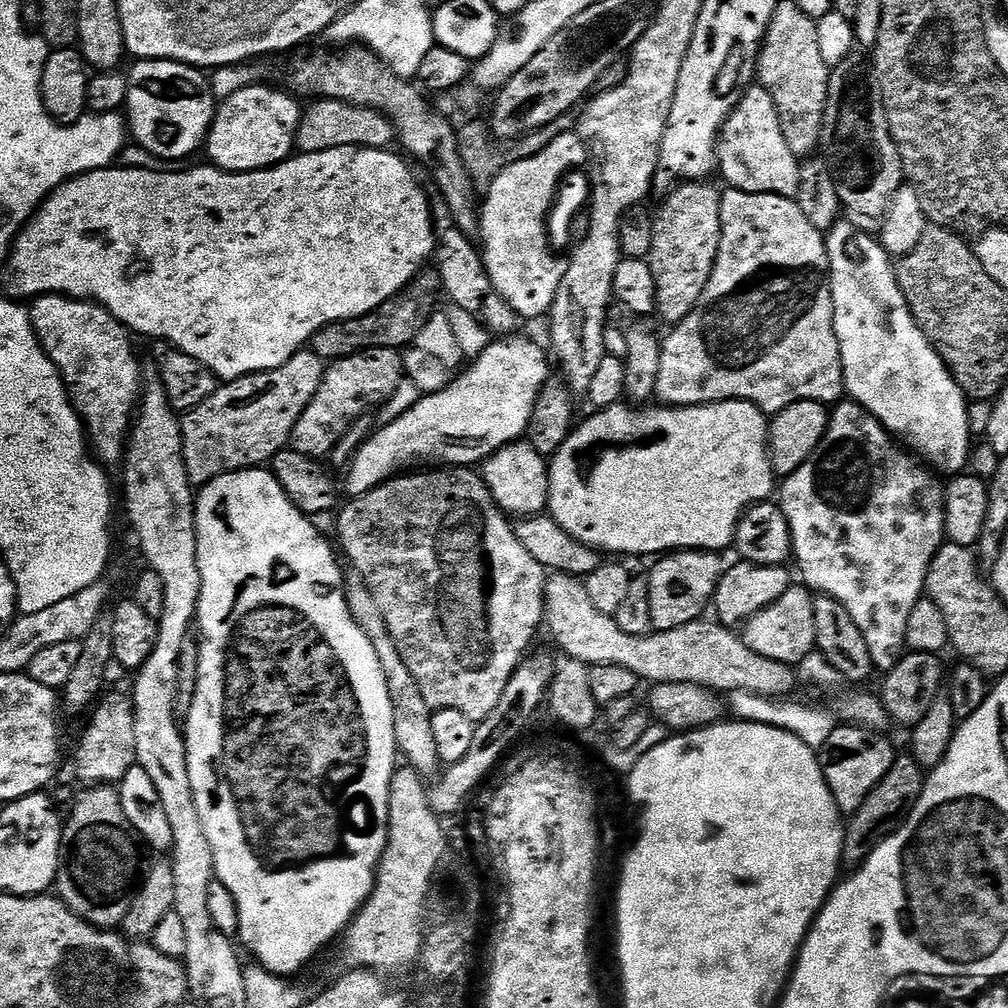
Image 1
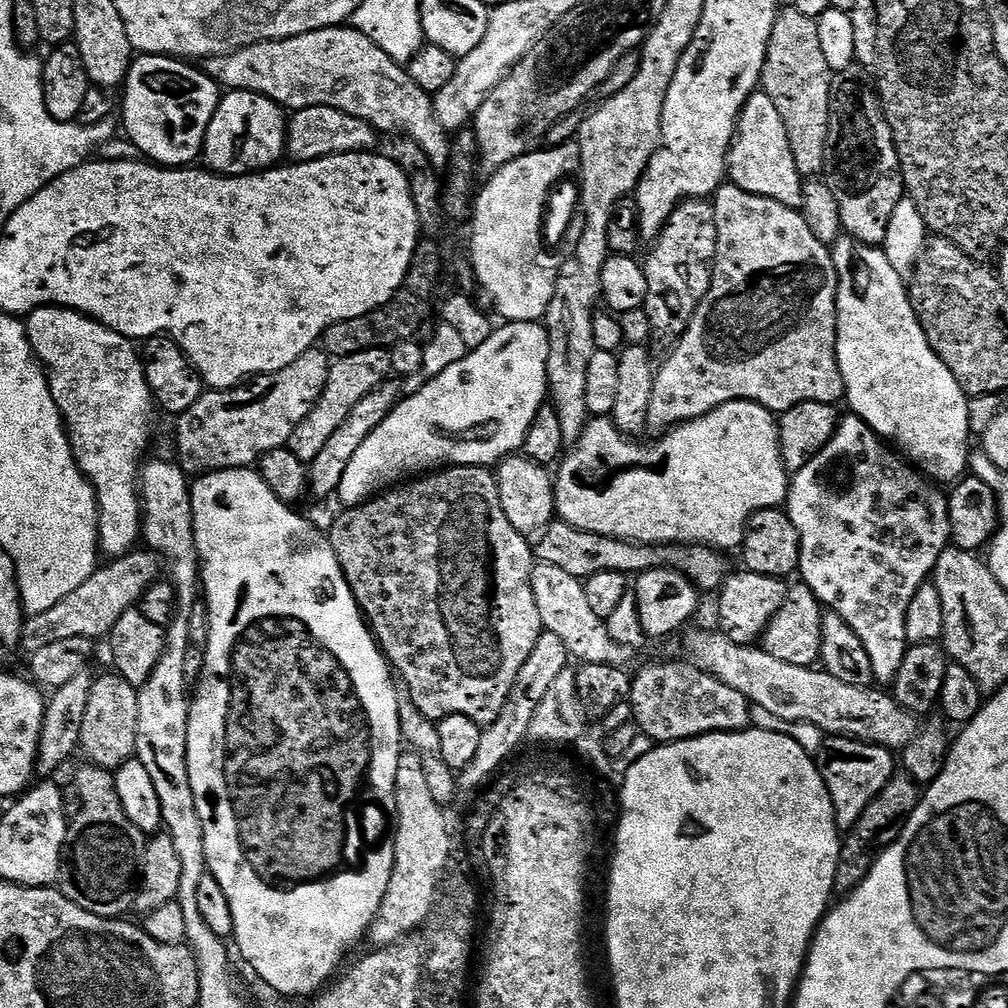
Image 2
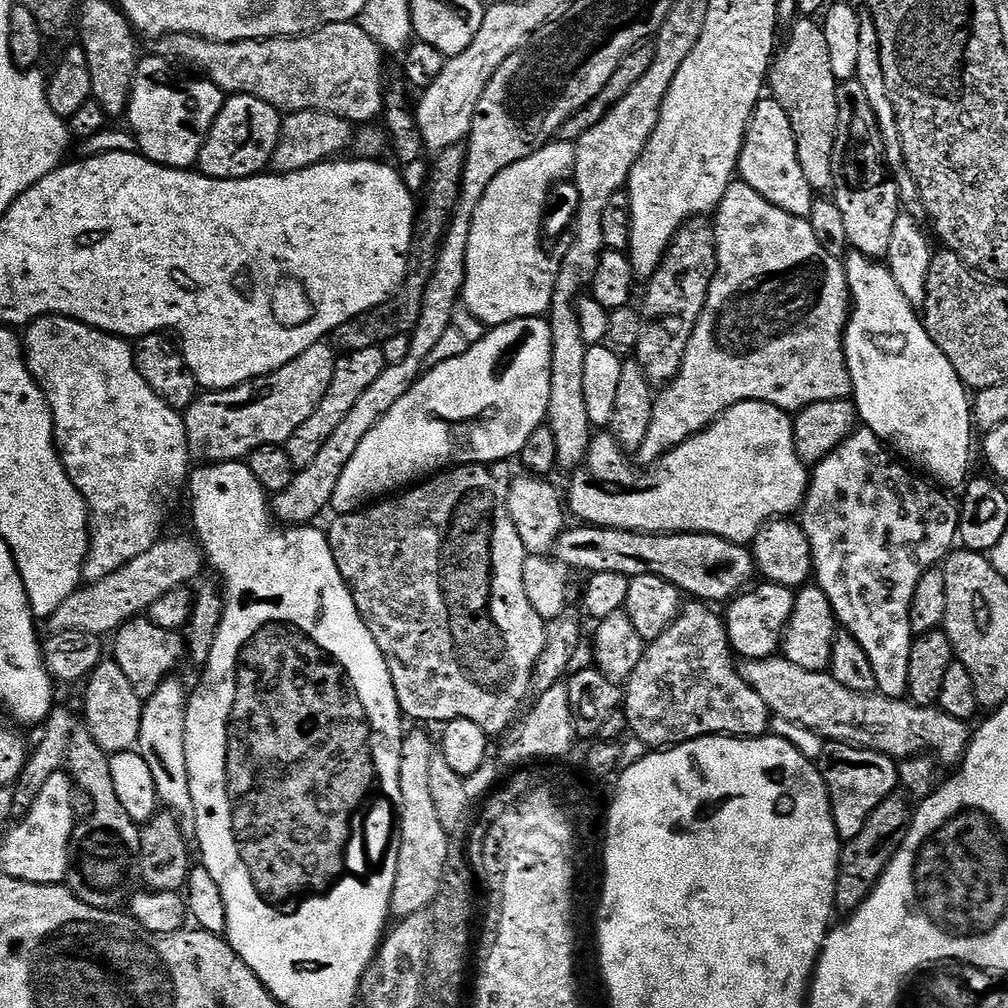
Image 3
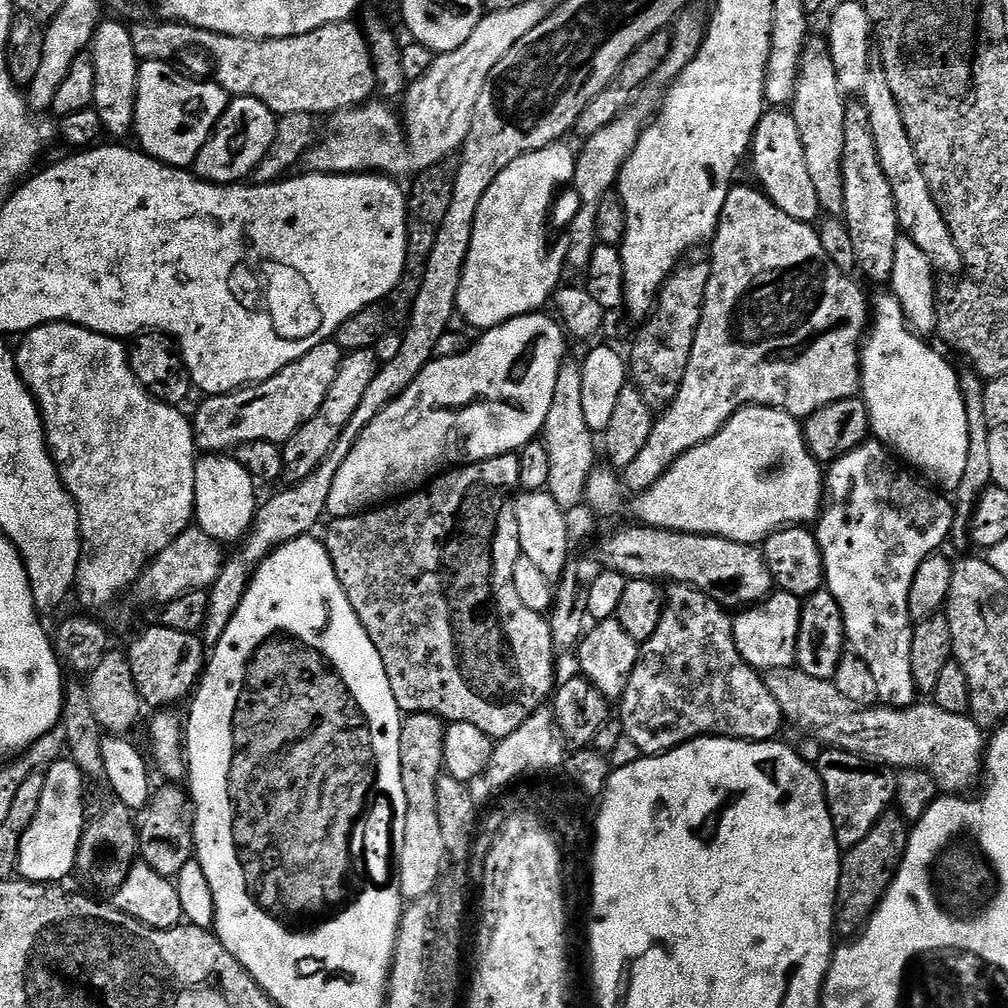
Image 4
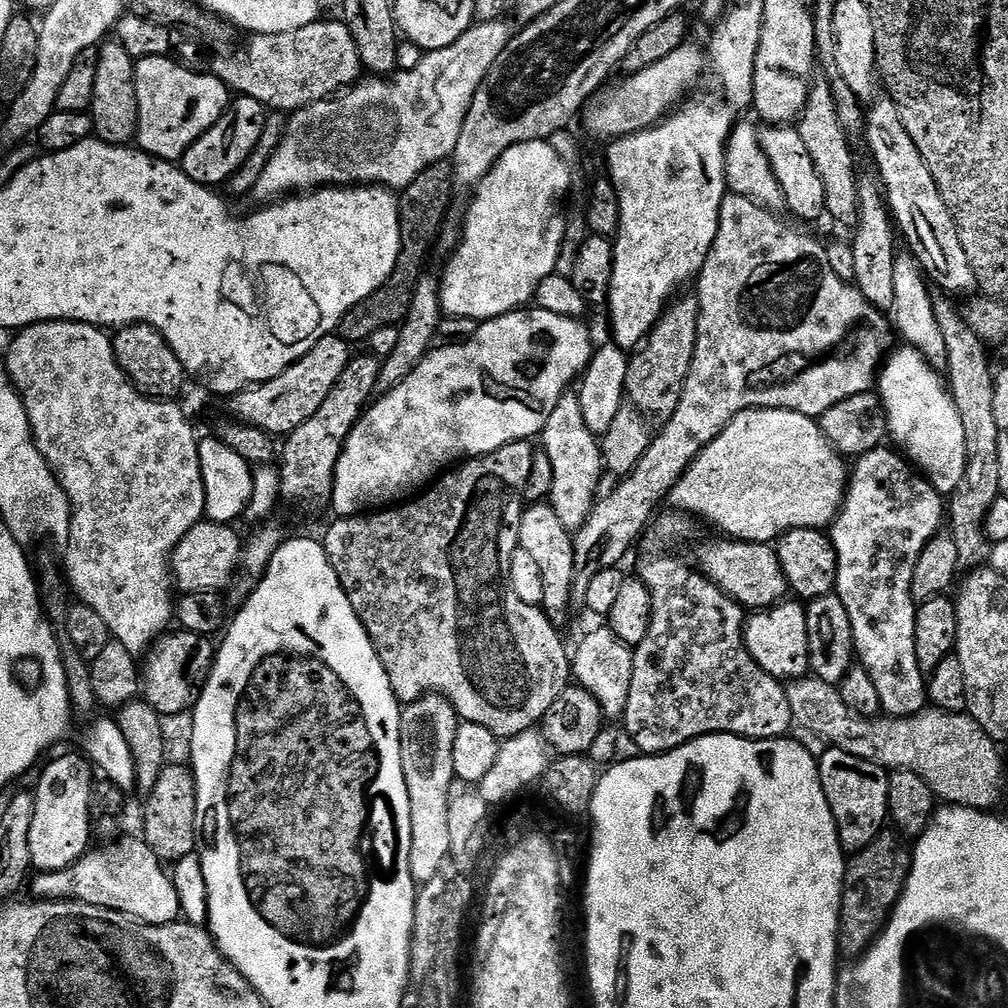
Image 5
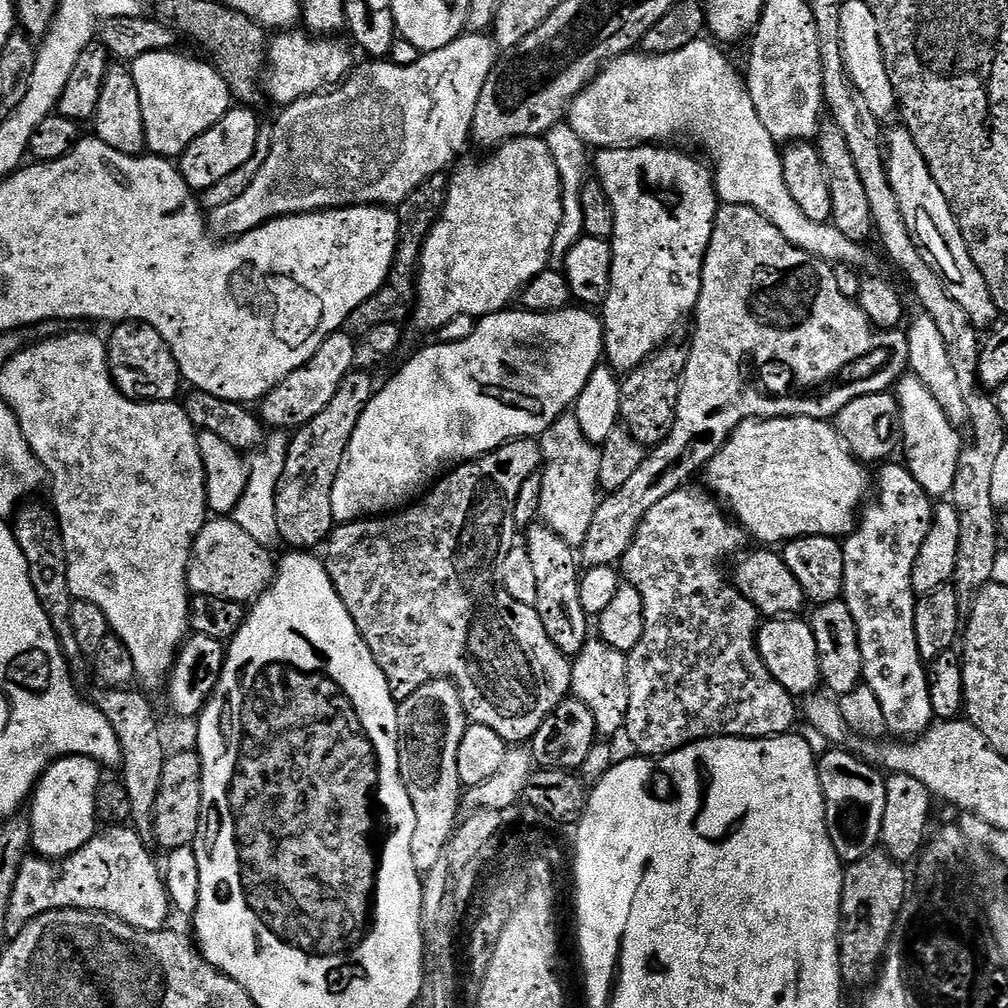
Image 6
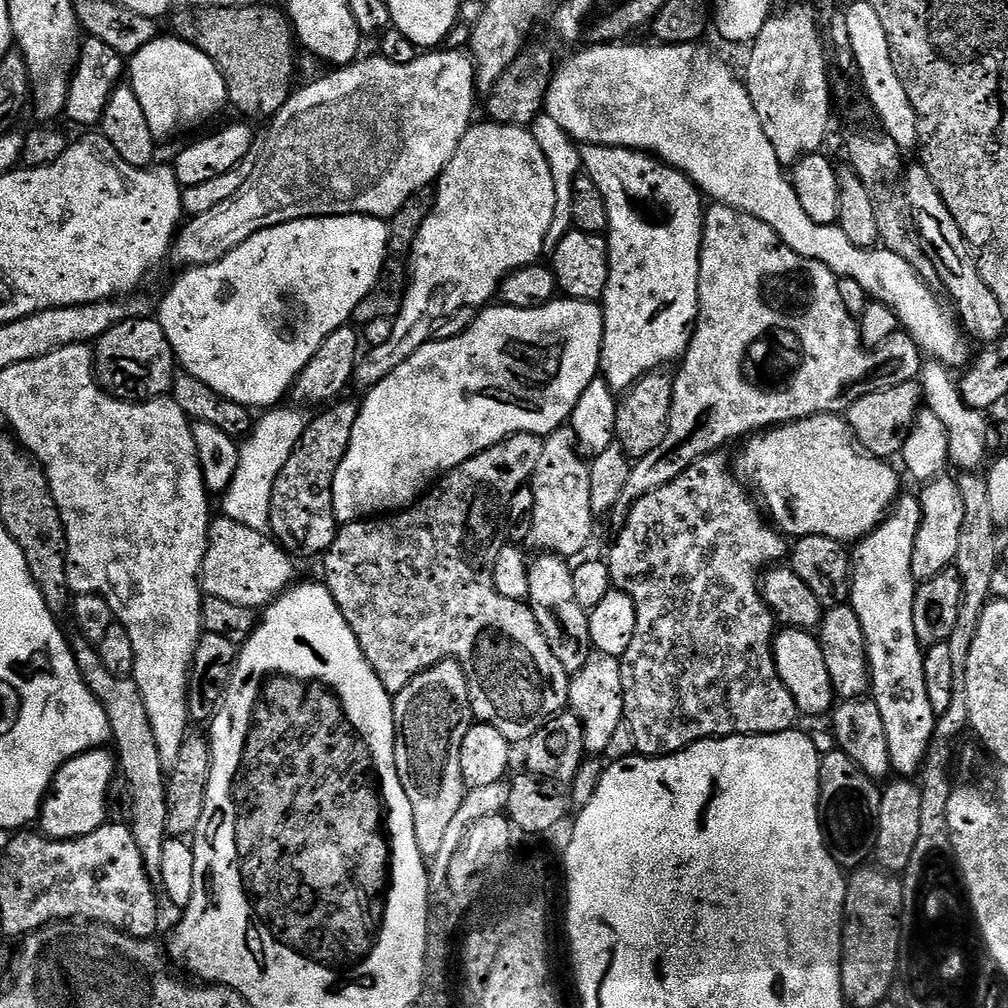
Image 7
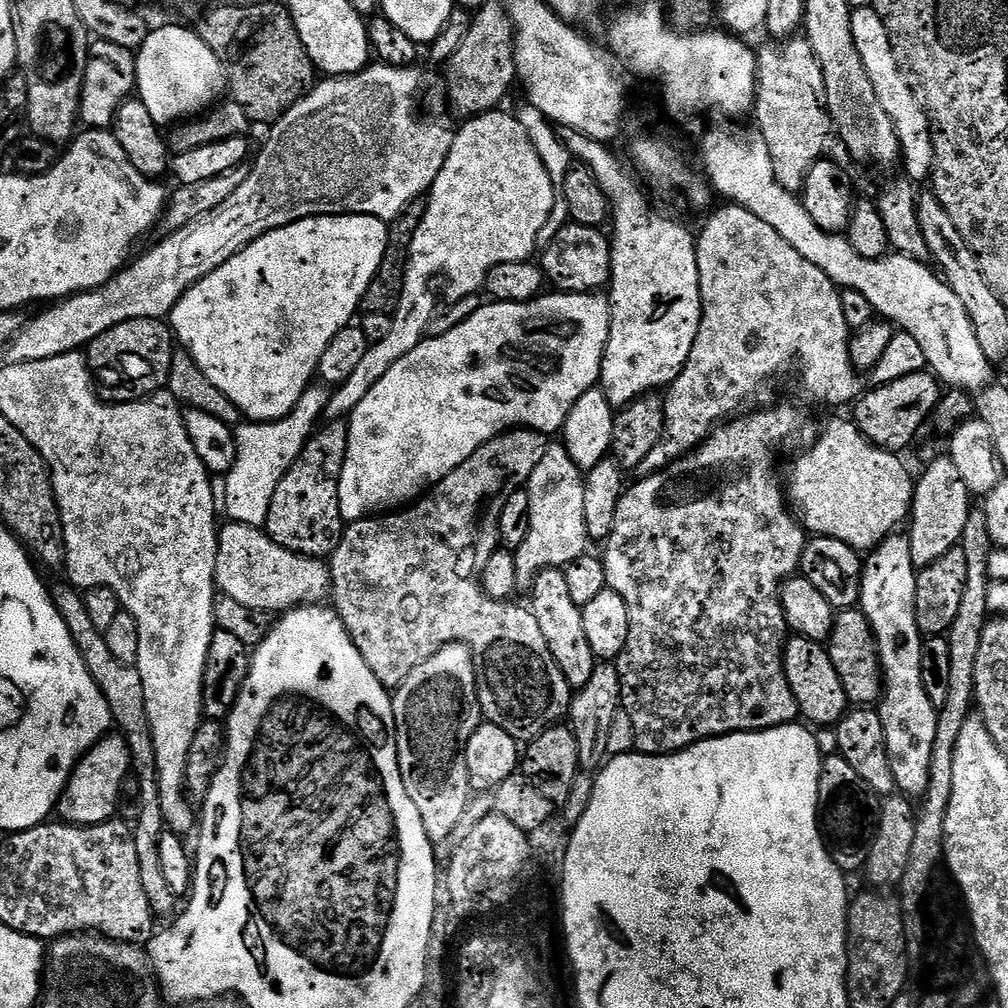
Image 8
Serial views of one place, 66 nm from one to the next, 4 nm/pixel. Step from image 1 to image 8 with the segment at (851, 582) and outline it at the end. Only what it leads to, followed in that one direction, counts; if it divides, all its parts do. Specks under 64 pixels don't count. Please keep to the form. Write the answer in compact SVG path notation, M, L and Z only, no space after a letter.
M893 534L877 548L867 553L863 561L864 573L860 583L859 609L870 622L876 639L876 652L880 655L880 670L884 673L884 691L878 701L882 718L882 730L886 734L886 754L890 754L890 771L894 774L897 789L909 798L921 798L930 783L930 758L933 757L934 736L938 727L938 709L926 698L922 686L922 646L924 640L918 630L914 610L914 590L918 569L910 558L910 542L907 535Z

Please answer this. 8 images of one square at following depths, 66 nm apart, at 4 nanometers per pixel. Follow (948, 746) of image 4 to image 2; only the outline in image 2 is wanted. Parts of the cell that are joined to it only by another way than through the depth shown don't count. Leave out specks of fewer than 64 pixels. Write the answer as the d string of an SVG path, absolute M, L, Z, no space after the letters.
M719 630L694 633L688 640L688 648L692 651L691 663L717 676L730 690L738 690L749 704L770 710L774 718L813 724L828 736L850 736L889 750L902 750L916 733L917 717L898 706L895 698L879 687L850 686L816 666L790 666L790 662L766 654L763 647L730 642Z

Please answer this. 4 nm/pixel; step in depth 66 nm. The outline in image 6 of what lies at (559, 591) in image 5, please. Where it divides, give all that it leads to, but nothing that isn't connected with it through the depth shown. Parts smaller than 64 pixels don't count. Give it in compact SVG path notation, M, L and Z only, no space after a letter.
M533 526L527 529L526 536L526 547L534 562L534 570L538 574L536 613L542 618L542 624L546 626L546 632L554 646L558 646L563 656L574 658L584 649L590 638L590 618L582 610L580 601L582 568L578 563L577 549L558 538L558 534L554 534L554 530L546 526Z

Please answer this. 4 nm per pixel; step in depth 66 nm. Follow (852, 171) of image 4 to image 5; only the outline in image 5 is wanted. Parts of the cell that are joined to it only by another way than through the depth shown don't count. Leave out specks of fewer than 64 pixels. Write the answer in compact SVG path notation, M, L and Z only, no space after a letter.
M872 174L861 175L858 182L858 222L854 235L856 237L850 240L856 275L854 287L863 294L866 302L881 310L890 310L894 306L894 262L898 255L898 229L888 210L888 197L884 195L879 179Z

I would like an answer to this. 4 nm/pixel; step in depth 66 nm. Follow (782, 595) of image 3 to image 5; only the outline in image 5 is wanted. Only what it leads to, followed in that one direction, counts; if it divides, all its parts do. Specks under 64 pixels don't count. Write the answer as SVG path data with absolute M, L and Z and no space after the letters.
M785 599L773 608L756 610L747 617L744 625L744 647L776 680L791 682L805 679L809 675L812 659L810 658L810 630L806 630L807 607L795 599Z

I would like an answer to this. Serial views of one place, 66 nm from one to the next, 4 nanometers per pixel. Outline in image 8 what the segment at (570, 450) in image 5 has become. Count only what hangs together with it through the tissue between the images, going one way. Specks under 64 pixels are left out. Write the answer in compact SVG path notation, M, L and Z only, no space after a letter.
M549 443L546 454L542 454L542 462L534 466L534 474L530 474L526 491L530 498L530 530L526 534L526 542L515 549L518 585L530 586L536 575L547 568L563 569L574 558L585 555L589 551L590 541L586 530L586 490L584 489L585 473L570 458L563 443Z

